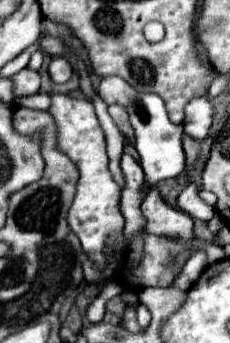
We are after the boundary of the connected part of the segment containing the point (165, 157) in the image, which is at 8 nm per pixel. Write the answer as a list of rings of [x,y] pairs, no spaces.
[[[104,77],[100,87],[98,87],[98,95],[106,101],[106,105],[118,103],[124,105],[130,113],[130,123],[134,127],[136,133],[136,151],[140,155],[140,165],[144,169],[144,185],[142,191],[148,191],[150,187],[154,187],[158,181],[168,179],[168,177],[176,177],[184,171],[184,149],[182,149],[182,125],[174,125],[168,119],[166,113],[166,105],[164,101],[156,95],[156,93],[136,93],[136,89],[132,89],[132,85],[128,81],[124,81],[122,77]]]

